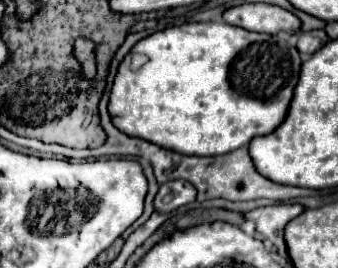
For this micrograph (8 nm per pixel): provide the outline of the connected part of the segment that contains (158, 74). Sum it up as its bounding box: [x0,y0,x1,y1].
[109,22,301,156]

